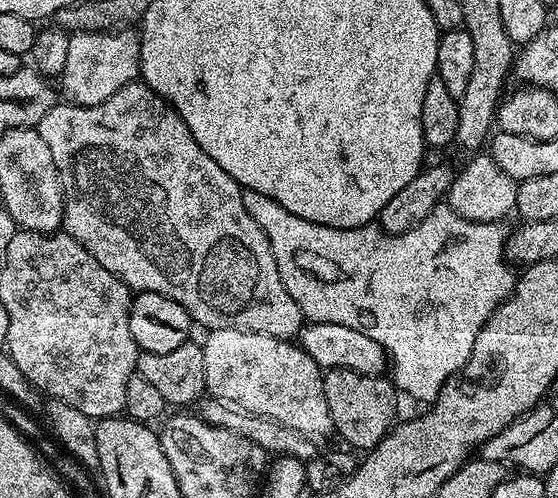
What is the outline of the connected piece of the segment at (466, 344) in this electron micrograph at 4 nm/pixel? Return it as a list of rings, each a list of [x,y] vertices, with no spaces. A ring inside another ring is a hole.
[[[246,189],[243,192],[243,207],[247,207],[247,215],[259,223],[259,227],[267,235],[271,251],[275,255],[275,263],[279,267],[279,275],[291,295],[291,299],[297,301],[302,314],[310,322],[322,321],[323,323],[340,323],[342,327],[352,327],[363,335],[375,339],[385,349],[388,360],[397,370],[391,373],[391,380],[402,394],[414,397],[417,401],[432,403],[439,395],[446,381],[458,376],[461,368],[471,359],[471,349],[475,347],[475,341],[479,339],[479,331],[483,323],[499,308],[502,301],[509,298],[515,284],[515,269],[507,260],[507,229],[504,224],[492,221],[491,223],[475,223],[463,219],[448,204],[442,203],[423,219],[411,231],[396,235],[386,235],[376,224],[360,225],[354,229],[336,229],[319,223],[311,223],[307,219],[299,219],[299,215],[293,215],[287,211],[287,207],[279,207],[275,199],[267,199],[267,195],[259,195],[259,191]]]

